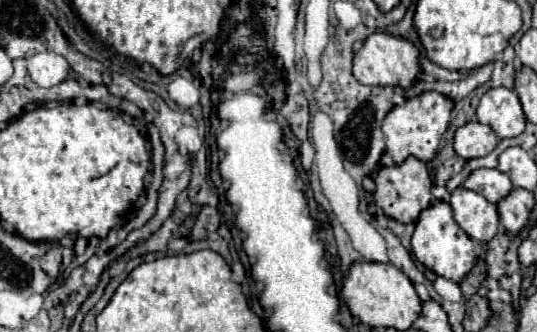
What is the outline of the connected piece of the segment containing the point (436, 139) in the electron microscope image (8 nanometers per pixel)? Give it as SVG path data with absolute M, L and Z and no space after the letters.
M426 91L422 95L406 99L402 105L396 105L382 121L382 133L386 137L386 151L394 159L394 163L402 163L402 159L414 155L420 161L430 161L440 147L442 135L450 123L452 101L436 91Z

